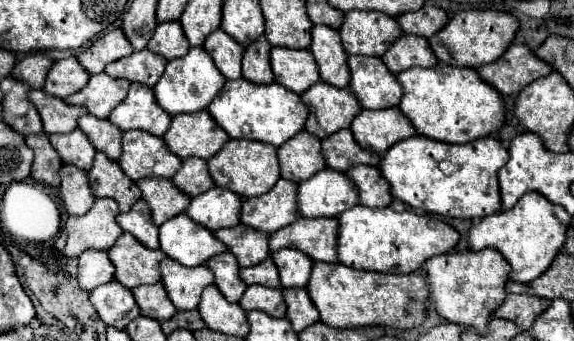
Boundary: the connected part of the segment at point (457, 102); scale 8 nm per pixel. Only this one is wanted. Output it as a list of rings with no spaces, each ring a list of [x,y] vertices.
[[[436,65],[430,69],[414,67],[398,75],[404,87],[400,111],[412,121],[418,135],[444,141],[444,143],[468,143],[480,137],[488,137],[500,131],[504,125],[504,99],[474,69]]]

